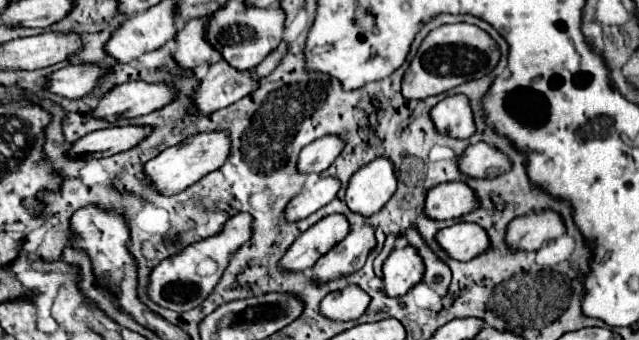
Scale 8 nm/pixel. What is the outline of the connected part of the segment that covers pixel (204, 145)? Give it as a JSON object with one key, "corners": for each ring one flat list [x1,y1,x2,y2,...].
{"corners":[[199,132,195,136,185,138,181,144,163,150,153,160,149,160,145,164,145,172,161,194,175,194,195,184,209,172,221,168,221,164,225,164,225,160,229,158,229,148,231,148,229,132]]}

